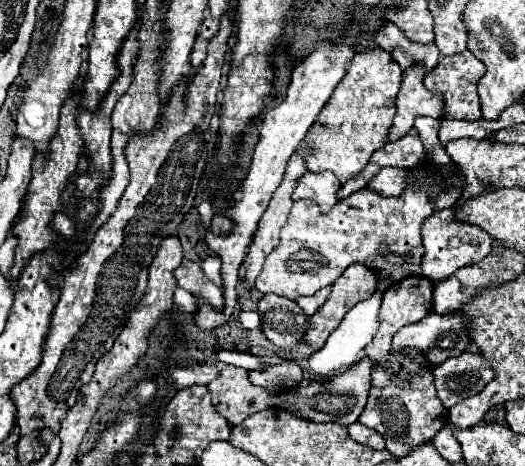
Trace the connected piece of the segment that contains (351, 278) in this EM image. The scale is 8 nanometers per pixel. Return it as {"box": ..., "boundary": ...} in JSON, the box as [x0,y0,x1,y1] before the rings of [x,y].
{"box":[304,263,376,349],"boundary":[[[358,263],[346,267],[344,275],[340,275],[340,279],[336,279],[336,283],[332,285],[332,293],[328,295],[320,311],[312,315],[304,343],[308,343],[312,349],[322,347],[328,335],[340,325],[342,317],[354,307],[354,303],[368,299],[374,291],[376,291],[376,277],[370,269]]]}

